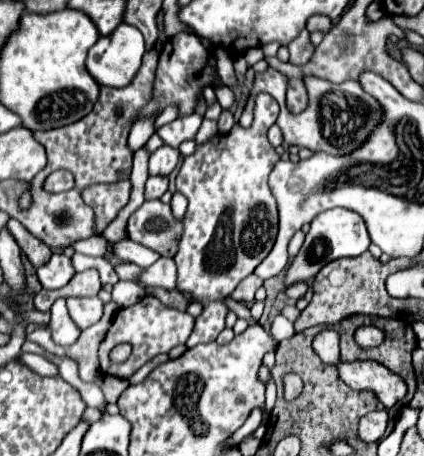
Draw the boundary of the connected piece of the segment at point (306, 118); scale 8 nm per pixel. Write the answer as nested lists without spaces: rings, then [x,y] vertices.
[[[270,67],[264,73],[256,73],[256,81],[254,81],[250,99],[246,103],[246,109],[244,109],[238,125],[244,129],[252,125],[254,101],[256,101],[258,93],[268,93],[278,101],[280,115],[276,119],[276,125],[280,127],[280,131],[284,135],[284,143],[296,145],[296,147],[306,147],[314,153],[322,151],[328,155],[348,155],[348,153],[356,151],[358,147],[362,147],[368,141],[368,137],[372,135],[372,131],[382,123],[382,117],[384,117],[382,105],[370,93],[364,91],[360,81],[344,81],[344,83],[336,85],[336,83],[322,81],[316,77],[306,79],[310,103],[298,115],[290,113],[286,107],[286,87],[288,87],[286,77],[282,73],[270,69]]]

